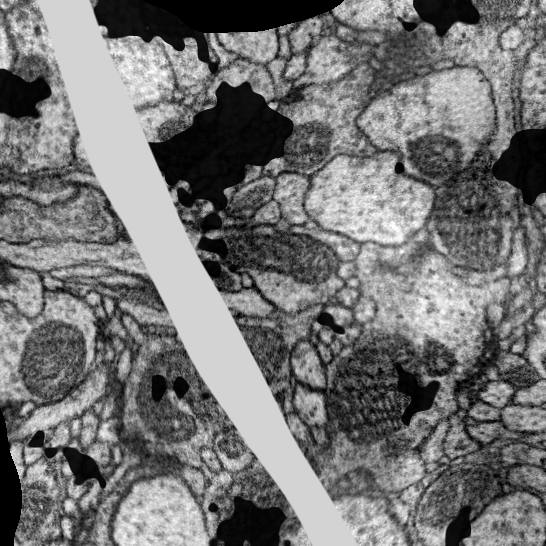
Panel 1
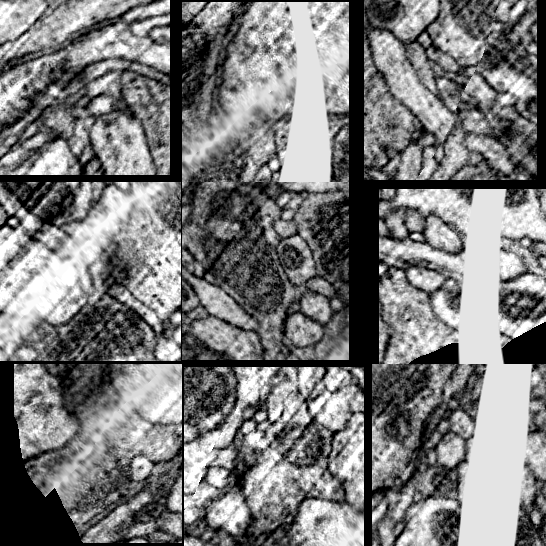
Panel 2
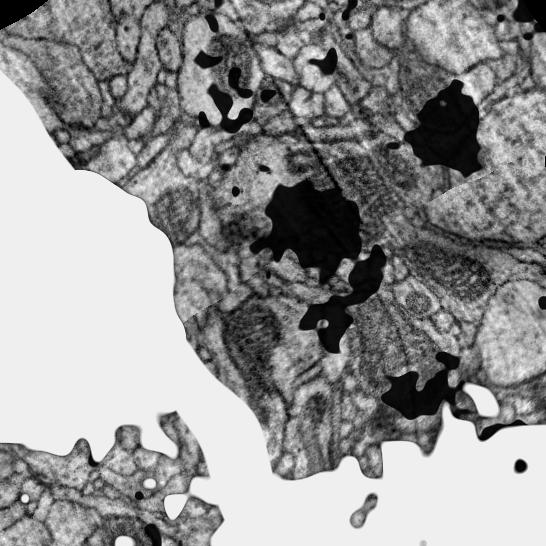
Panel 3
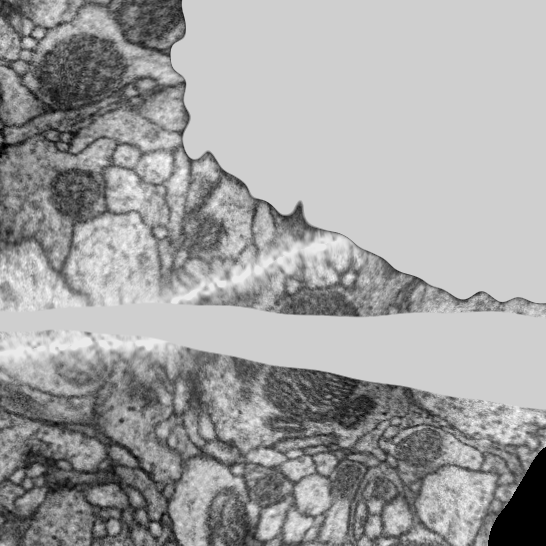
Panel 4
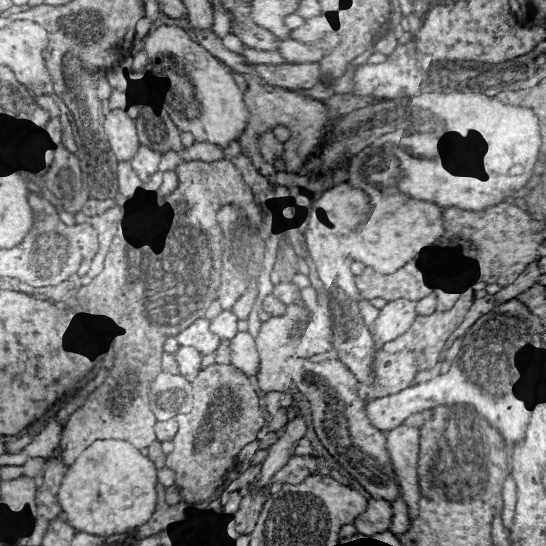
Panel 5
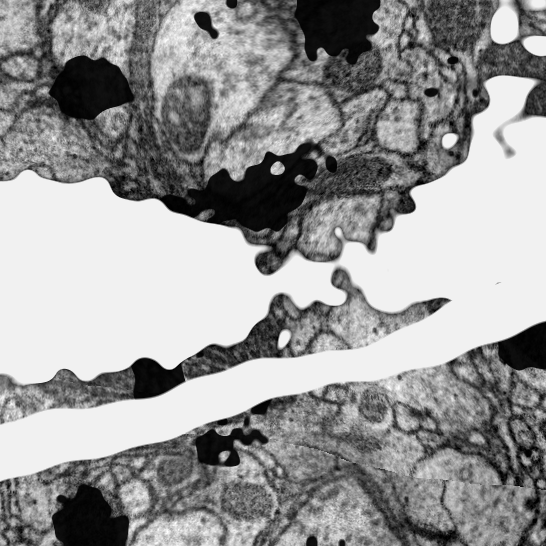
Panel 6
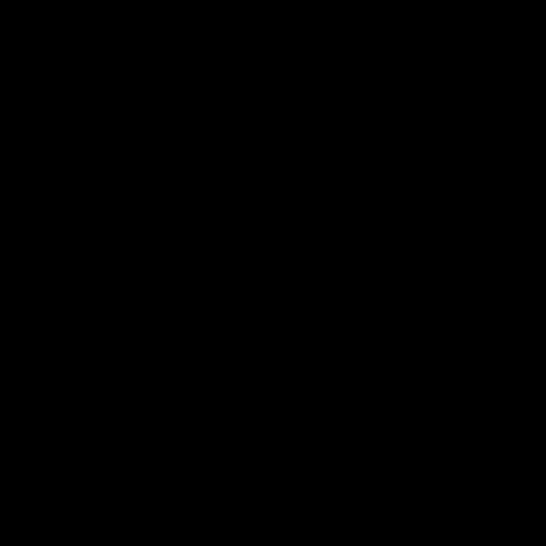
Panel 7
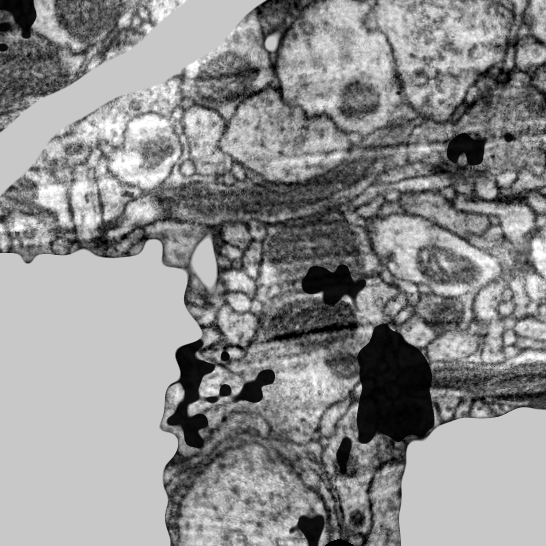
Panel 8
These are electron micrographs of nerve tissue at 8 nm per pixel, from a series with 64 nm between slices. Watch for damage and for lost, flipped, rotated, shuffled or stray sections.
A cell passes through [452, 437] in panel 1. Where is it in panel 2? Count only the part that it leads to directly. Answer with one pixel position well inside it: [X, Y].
[537, 387]

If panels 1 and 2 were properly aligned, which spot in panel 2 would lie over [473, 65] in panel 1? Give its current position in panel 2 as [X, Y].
[146, 419]

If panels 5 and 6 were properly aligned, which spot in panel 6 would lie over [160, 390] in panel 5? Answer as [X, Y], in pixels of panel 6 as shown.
[363, 411]

